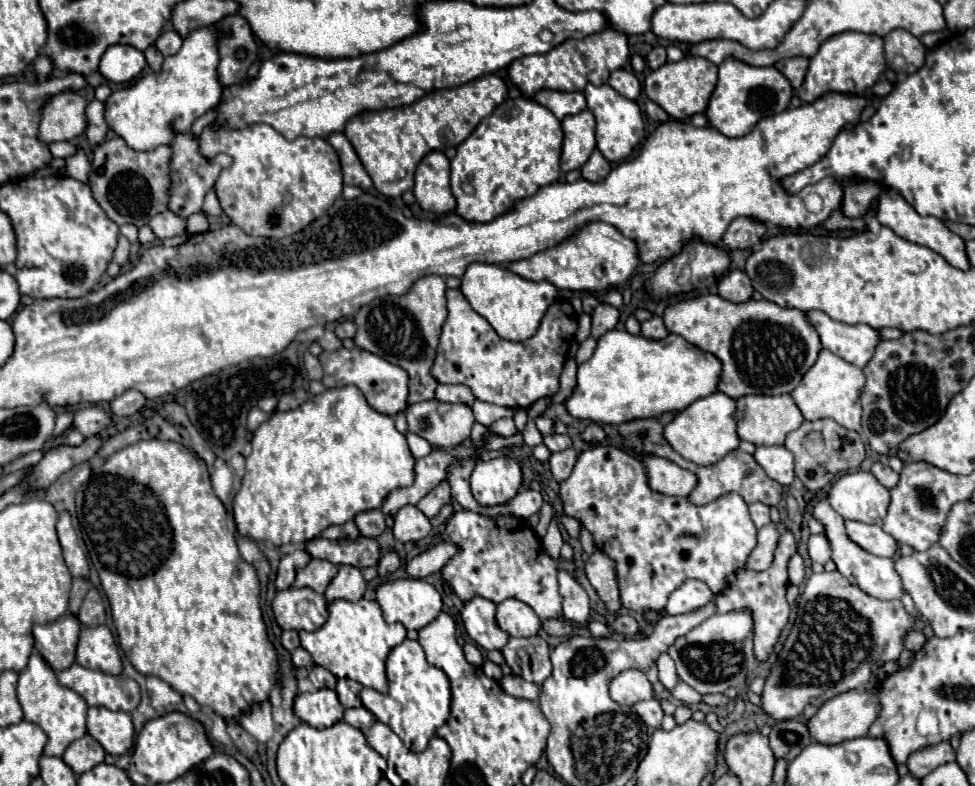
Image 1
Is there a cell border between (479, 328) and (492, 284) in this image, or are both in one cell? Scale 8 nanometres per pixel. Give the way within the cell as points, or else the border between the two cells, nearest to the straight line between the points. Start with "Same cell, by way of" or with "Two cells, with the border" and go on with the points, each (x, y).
Two cells, with the border (460, 288), (462, 295), (468, 300), (472, 309), (478, 315), (484, 317), (500, 337), (510, 341), (525, 341), (532, 337), (535, 332)

